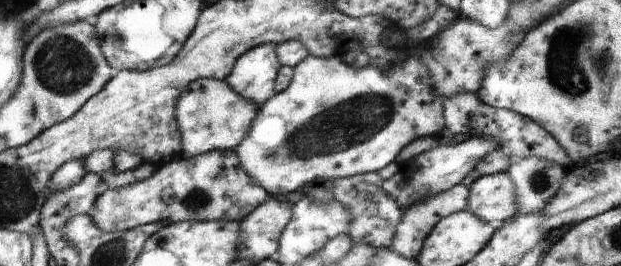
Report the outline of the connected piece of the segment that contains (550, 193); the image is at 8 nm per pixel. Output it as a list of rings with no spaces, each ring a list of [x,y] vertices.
[[[512,155],[507,173],[514,183],[516,216],[520,216],[540,211],[549,203],[562,187],[566,169],[558,163],[550,163],[534,155]]]

